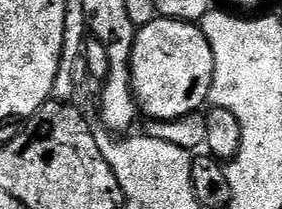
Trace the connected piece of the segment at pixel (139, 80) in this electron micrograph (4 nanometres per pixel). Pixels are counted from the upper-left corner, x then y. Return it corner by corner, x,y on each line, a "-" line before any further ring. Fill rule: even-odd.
177,17
162,18
155,18
144,29
145,34
150,34
150,44
132,63
134,94
143,104
154,103
169,87
174,91
186,87
186,111
201,112
201,107
211,98
210,86
214,80
212,45
197,22

